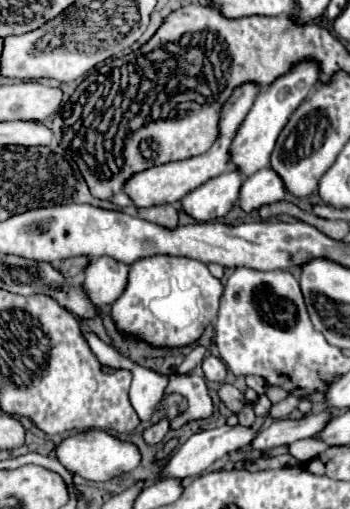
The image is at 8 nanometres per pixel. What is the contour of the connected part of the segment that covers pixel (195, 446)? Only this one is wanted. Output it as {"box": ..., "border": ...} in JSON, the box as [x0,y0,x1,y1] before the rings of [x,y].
{"box":[159,426,255,478],"border":[[[219,426],[219,428],[213,428],[213,430],[205,430],[201,434],[193,434],[183,446],[177,448],[177,452],[171,456],[171,460],[163,464],[163,468],[161,468],[159,474],[163,478],[169,478],[169,476],[177,476],[177,478],[193,478],[193,476],[199,476],[215,460],[219,460],[219,458],[227,456],[229,452],[239,450],[245,444],[249,444],[251,438],[255,438],[255,432],[249,430],[249,428],[245,428],[245,426]]]}

